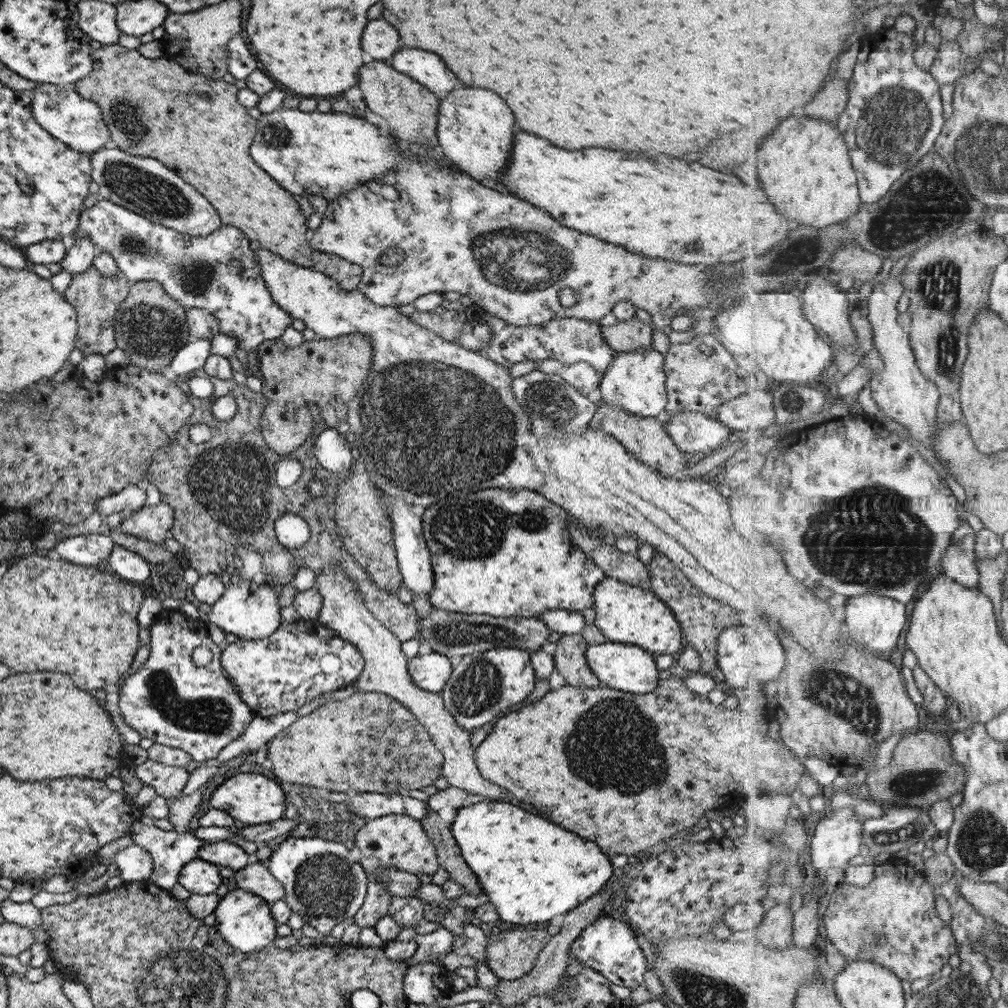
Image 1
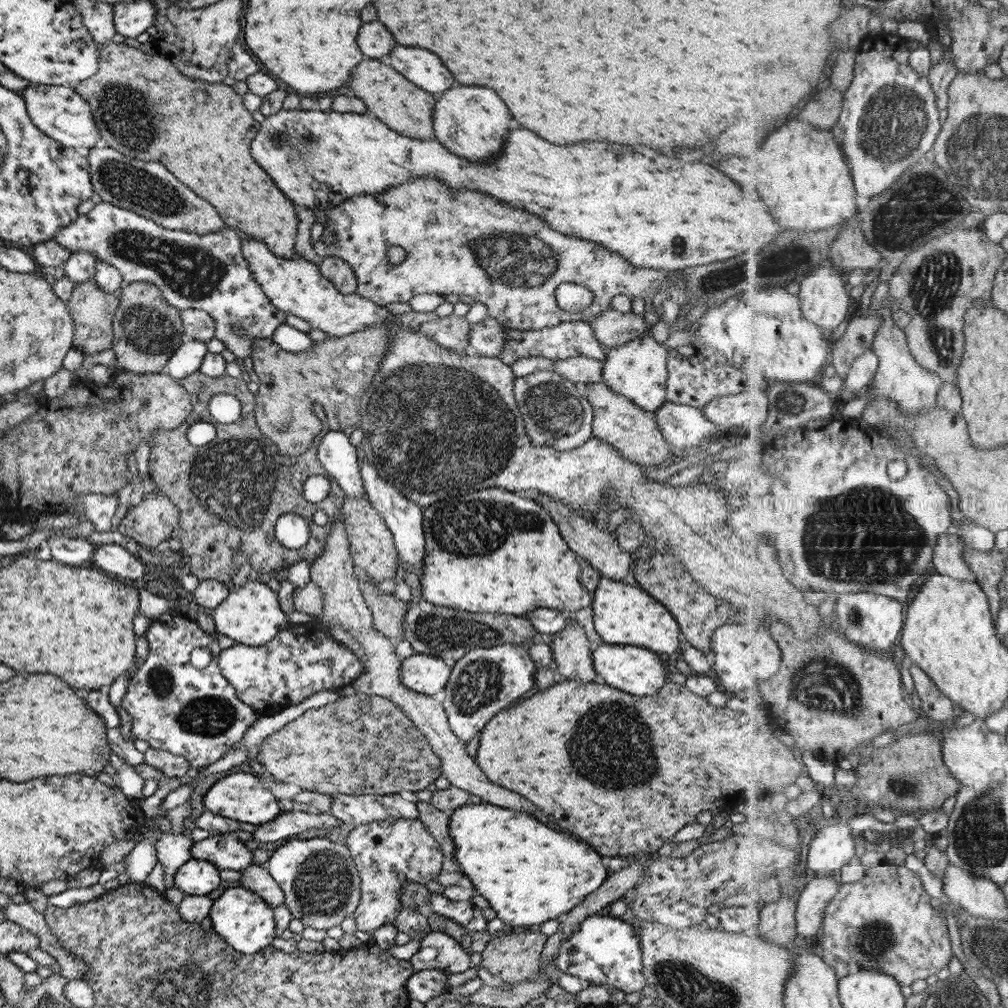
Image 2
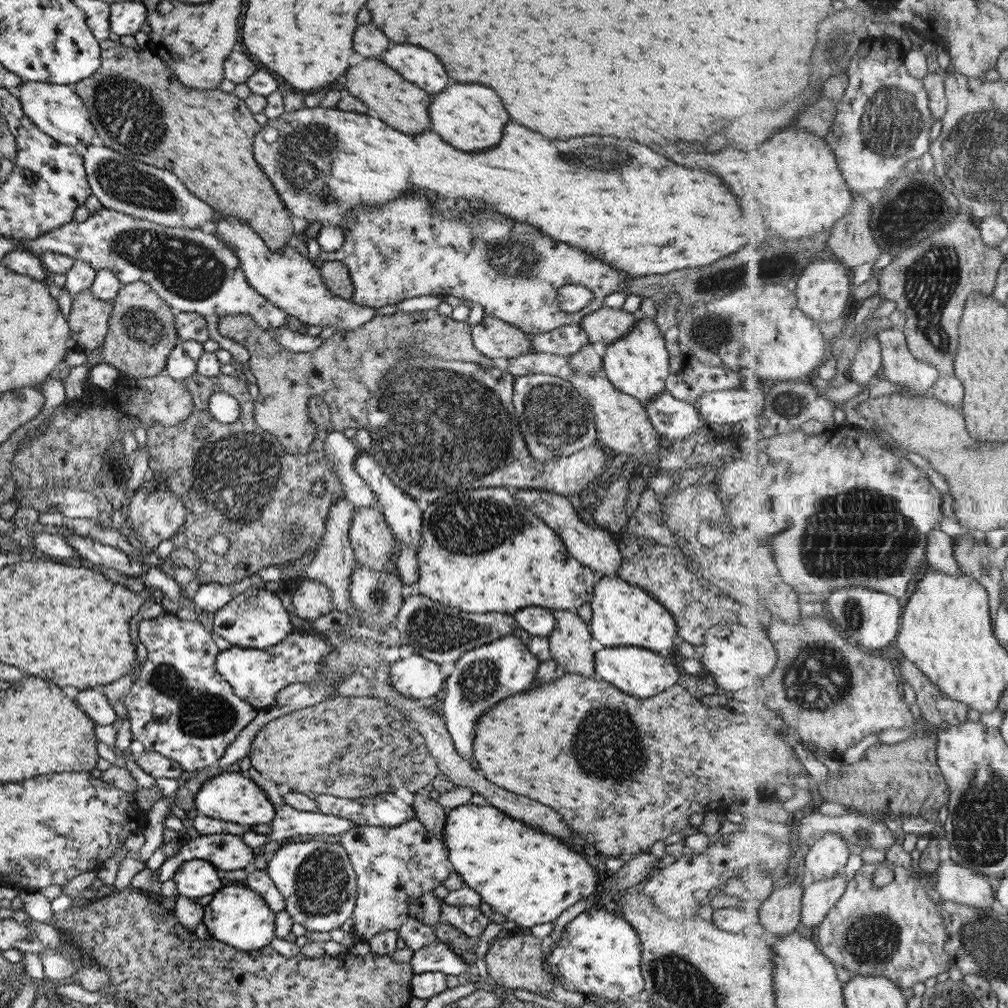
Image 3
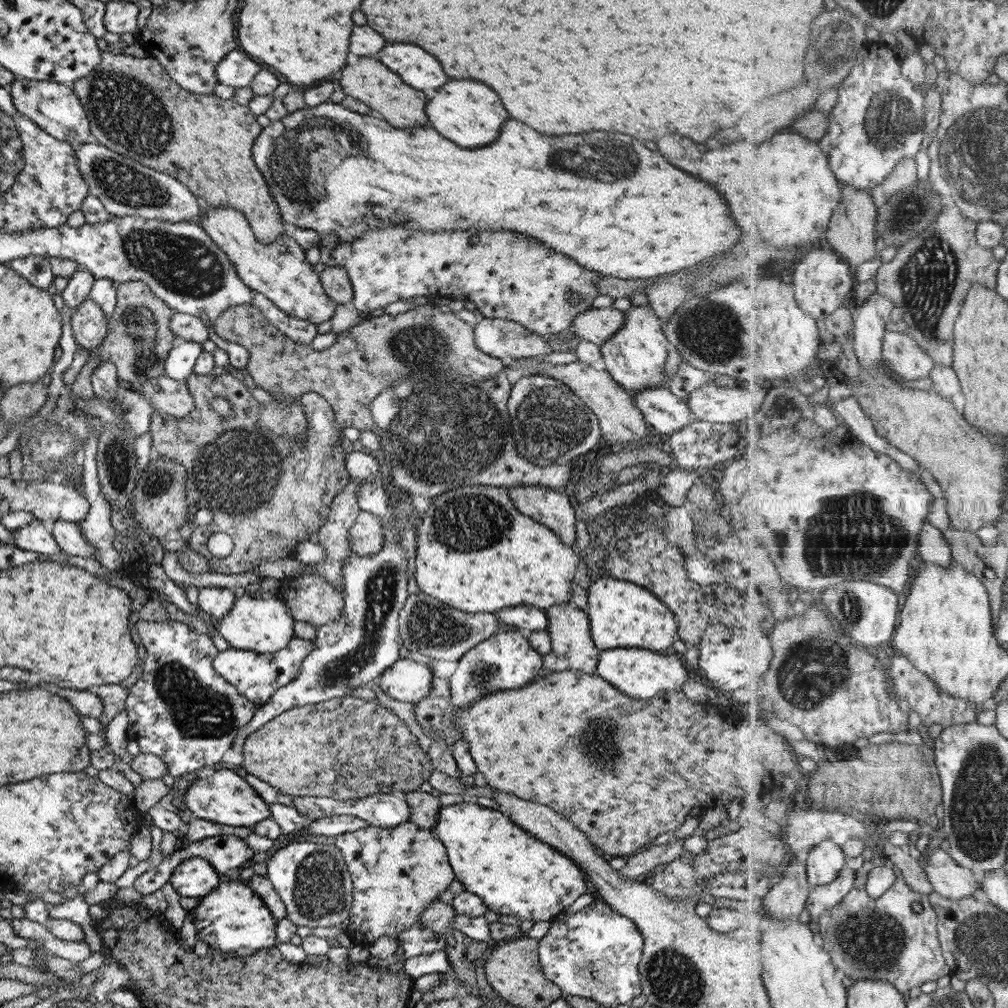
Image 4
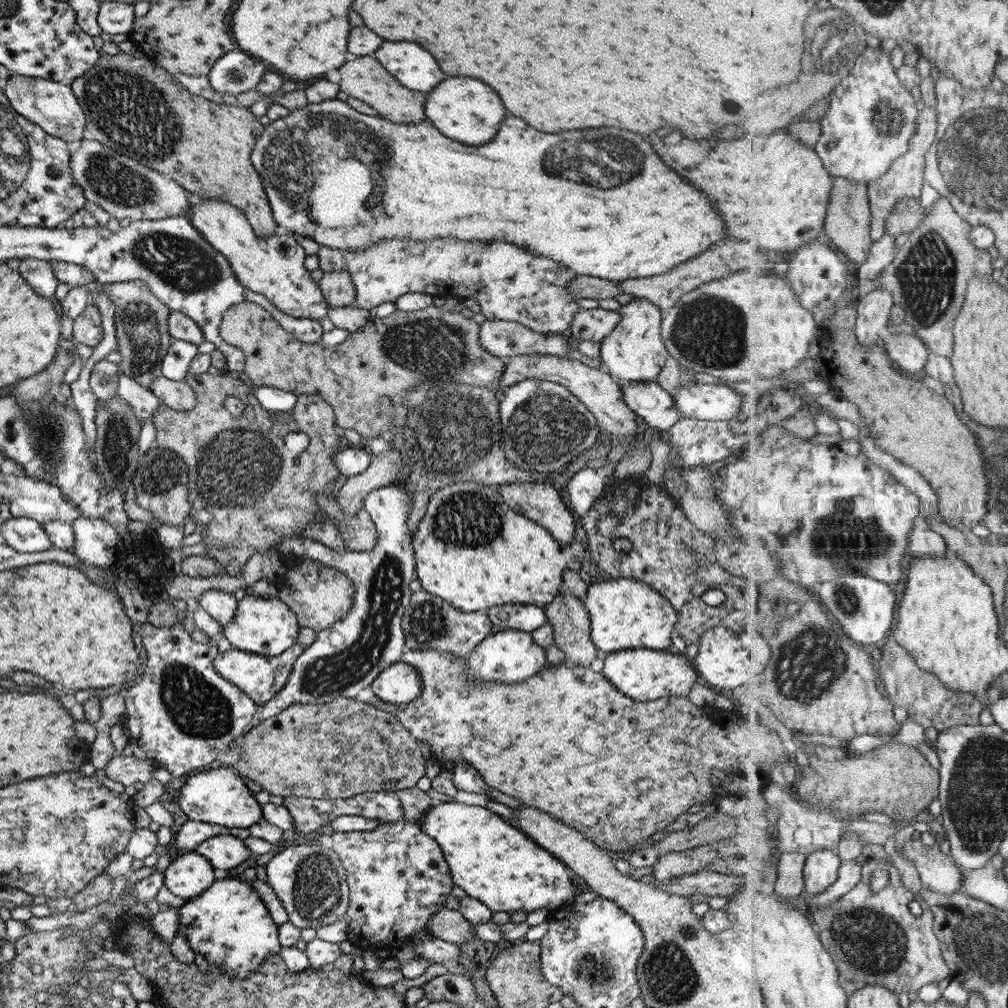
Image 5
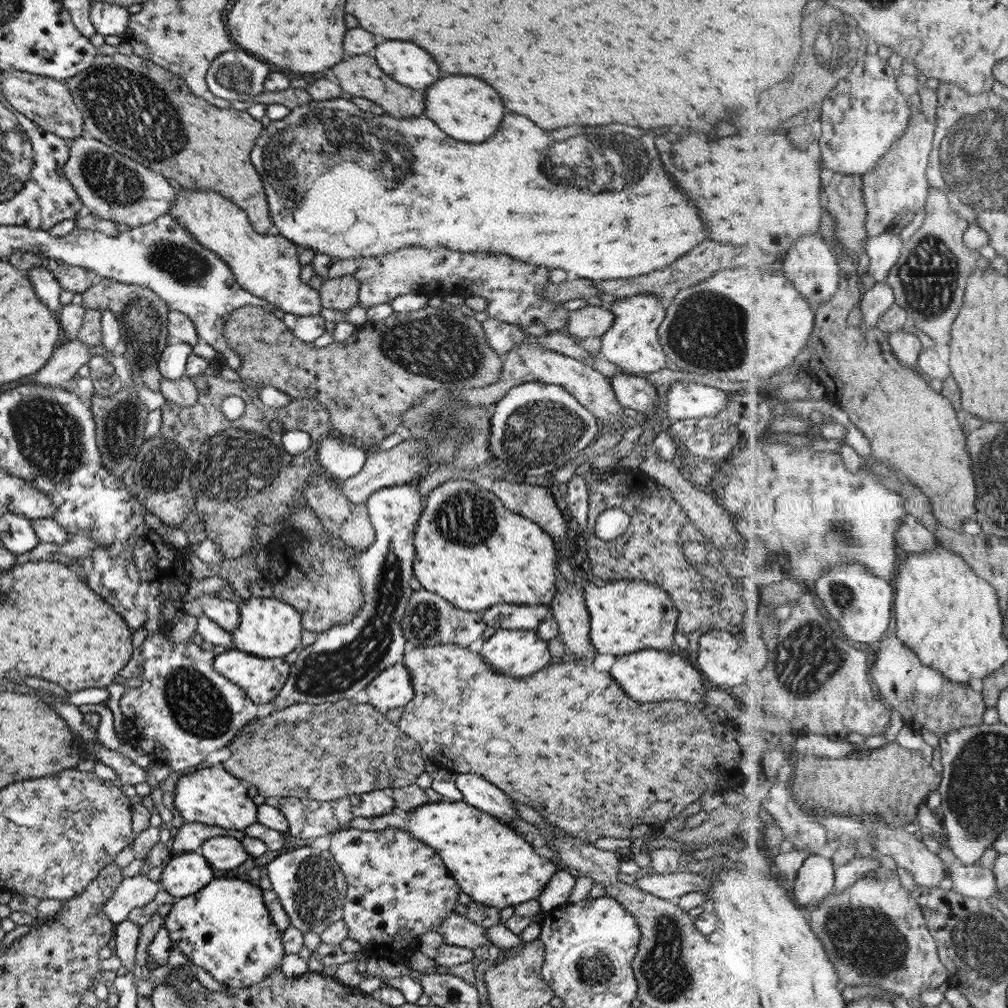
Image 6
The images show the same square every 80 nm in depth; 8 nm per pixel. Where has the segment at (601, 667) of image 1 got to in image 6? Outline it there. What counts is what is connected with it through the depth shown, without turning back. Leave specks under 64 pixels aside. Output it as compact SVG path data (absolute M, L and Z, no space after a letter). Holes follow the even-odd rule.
M643 649L616 656L608 672L623 692L631 700L639 703L682 700L694 705L704 698L708 686L700 672L687 661L685 655L675 649L671 651Z

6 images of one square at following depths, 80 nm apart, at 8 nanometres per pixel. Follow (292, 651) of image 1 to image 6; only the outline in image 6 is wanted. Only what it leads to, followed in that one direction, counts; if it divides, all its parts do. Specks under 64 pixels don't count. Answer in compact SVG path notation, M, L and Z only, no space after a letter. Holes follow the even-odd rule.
M234 648L215 655L212 660L212 667L223 678L236 684L253 704L265 704L265 702L273 700L283 686L291 668L290 665L283 663L282 658L265 659L251 656Z

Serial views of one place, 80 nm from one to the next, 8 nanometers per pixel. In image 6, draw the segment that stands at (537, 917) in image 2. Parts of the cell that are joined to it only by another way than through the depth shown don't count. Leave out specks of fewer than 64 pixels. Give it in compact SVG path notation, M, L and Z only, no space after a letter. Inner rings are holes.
M441 800L434 803L427 802L407 811L403 818L400 818L397 814L389 813L380 817L371 817L370 819L352 818L342 826L342 828L364 831L383 830L387 827L406 830L409 836L430 846L452 874L452 879L458 884L461 893L466 894L470 901L498 908L499 910L505 908L505 906L514 906L526 900L537 900L544 884L559 869L559 866L554 865L548 858L539 857L531 848L531 843L522 835L505 828L501 821L495 817L486 812L481 812L478 808L469 806L463 801Z

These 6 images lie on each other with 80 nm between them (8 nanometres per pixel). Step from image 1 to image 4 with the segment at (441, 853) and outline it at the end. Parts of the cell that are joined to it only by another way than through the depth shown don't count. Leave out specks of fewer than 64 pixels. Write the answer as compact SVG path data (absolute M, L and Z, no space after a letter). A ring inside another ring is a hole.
M418 789L407 791L405 802L409 809L409 821L419 827L432 831L440 804L433 792L426 793Z

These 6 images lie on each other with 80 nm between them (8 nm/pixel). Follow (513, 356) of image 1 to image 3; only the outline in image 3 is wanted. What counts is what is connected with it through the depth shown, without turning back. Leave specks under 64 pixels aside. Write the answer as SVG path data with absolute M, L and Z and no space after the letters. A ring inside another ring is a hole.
M566 324L551 332L530 335L530 341L537 353L569 357L589 343L587 337L578 324Z

